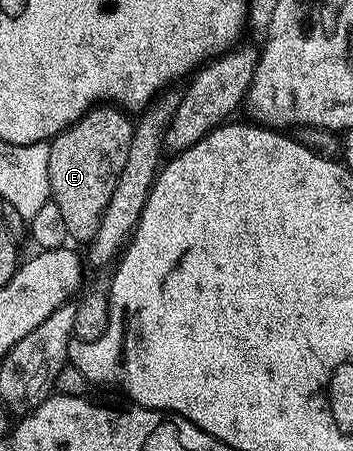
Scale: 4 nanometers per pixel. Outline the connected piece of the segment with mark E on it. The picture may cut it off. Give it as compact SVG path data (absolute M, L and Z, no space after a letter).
M95 107L48 142L51 155L51 163L47 163L49 195L55 207L59 207L63 227L72 240L74 237L84 243L92 242L101 230L133 138L134 122L125 117L128 116L116 108Z

